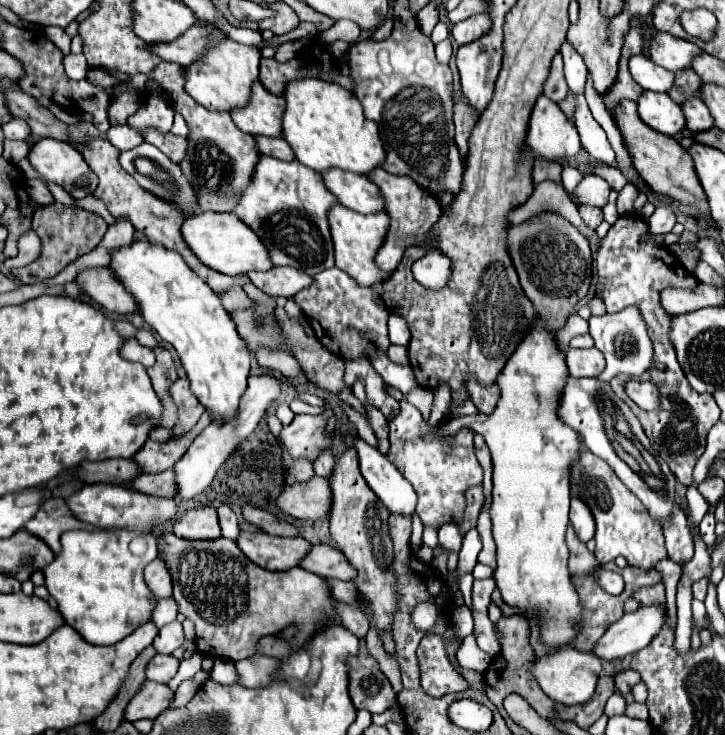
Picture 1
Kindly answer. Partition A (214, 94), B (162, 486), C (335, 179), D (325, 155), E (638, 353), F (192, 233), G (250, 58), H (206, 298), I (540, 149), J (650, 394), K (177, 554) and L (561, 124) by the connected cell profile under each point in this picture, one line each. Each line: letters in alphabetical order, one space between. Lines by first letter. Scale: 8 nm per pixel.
A G
B
C
D
E
F
H
I L
J
K

